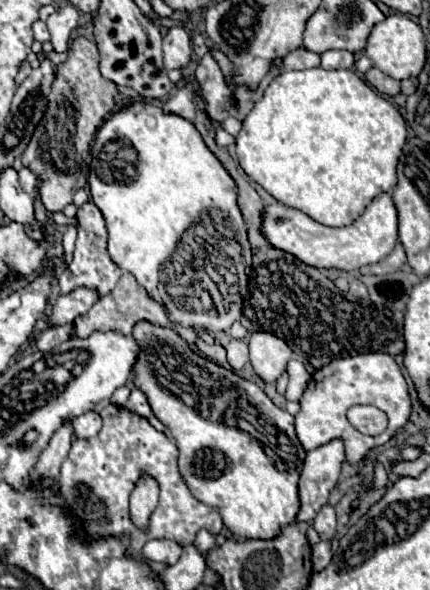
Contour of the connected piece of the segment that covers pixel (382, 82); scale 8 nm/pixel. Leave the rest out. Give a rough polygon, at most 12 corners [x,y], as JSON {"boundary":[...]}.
{"boundary":[[371,68],[365,78],[387,96],[401,92],[401,82]]}

